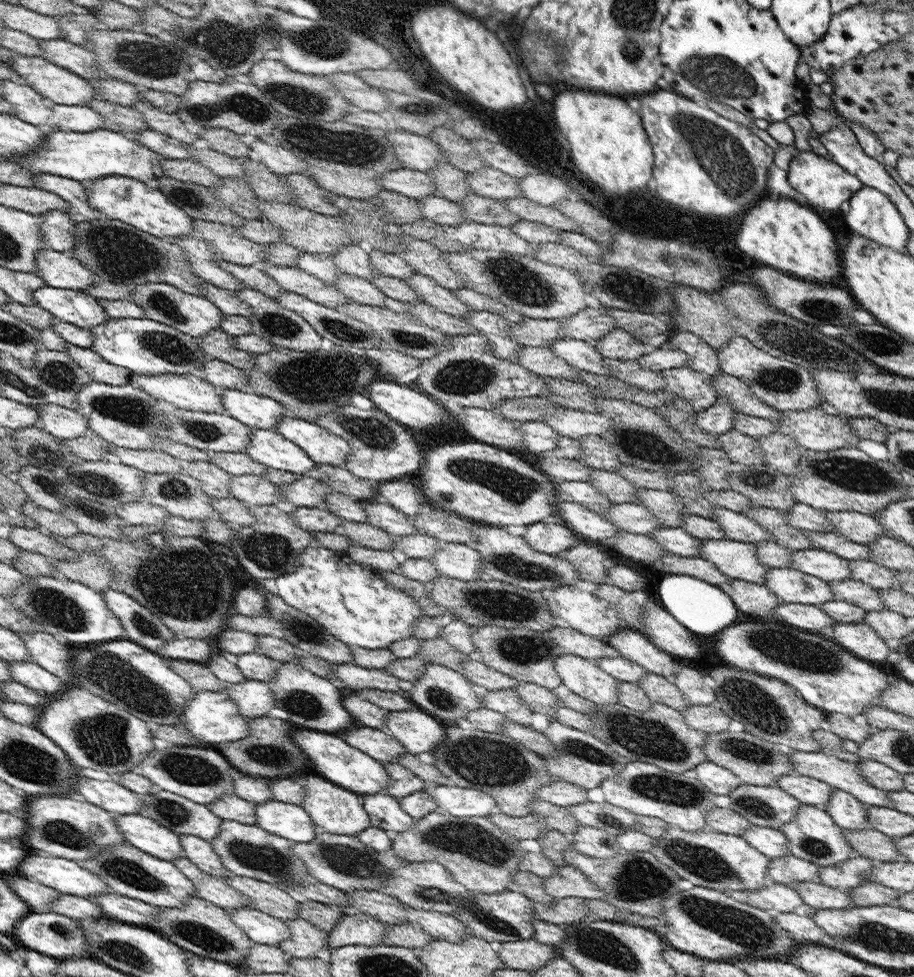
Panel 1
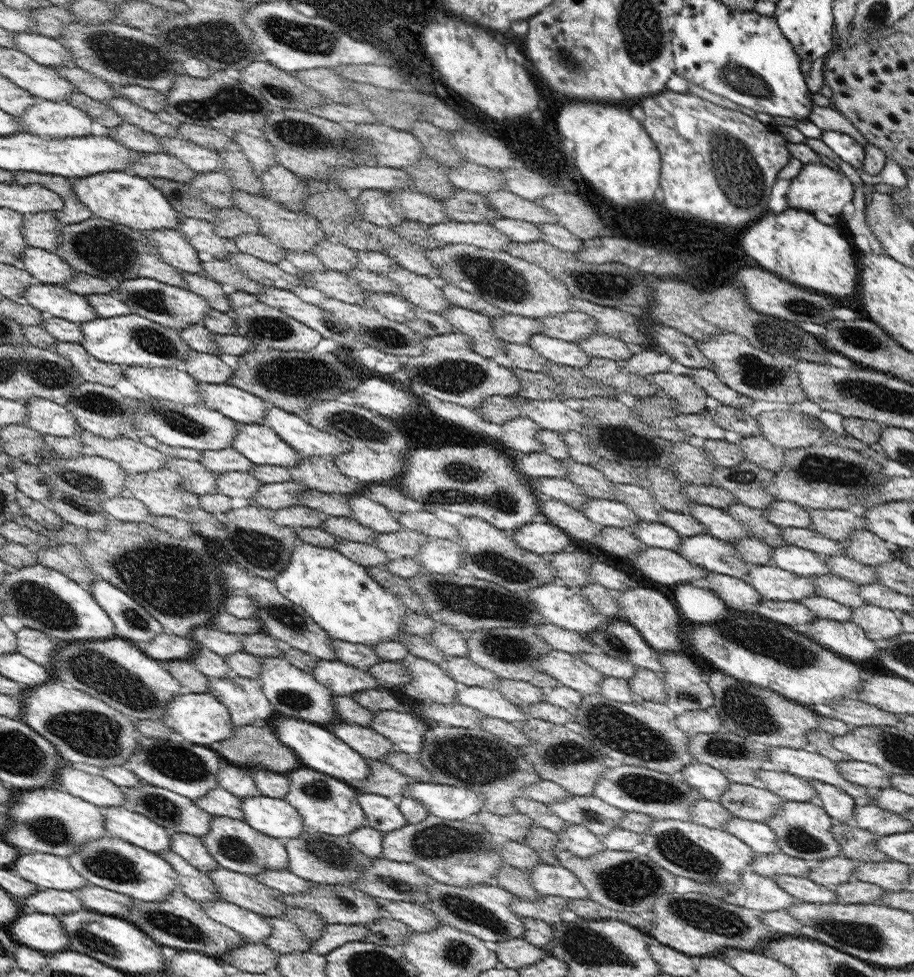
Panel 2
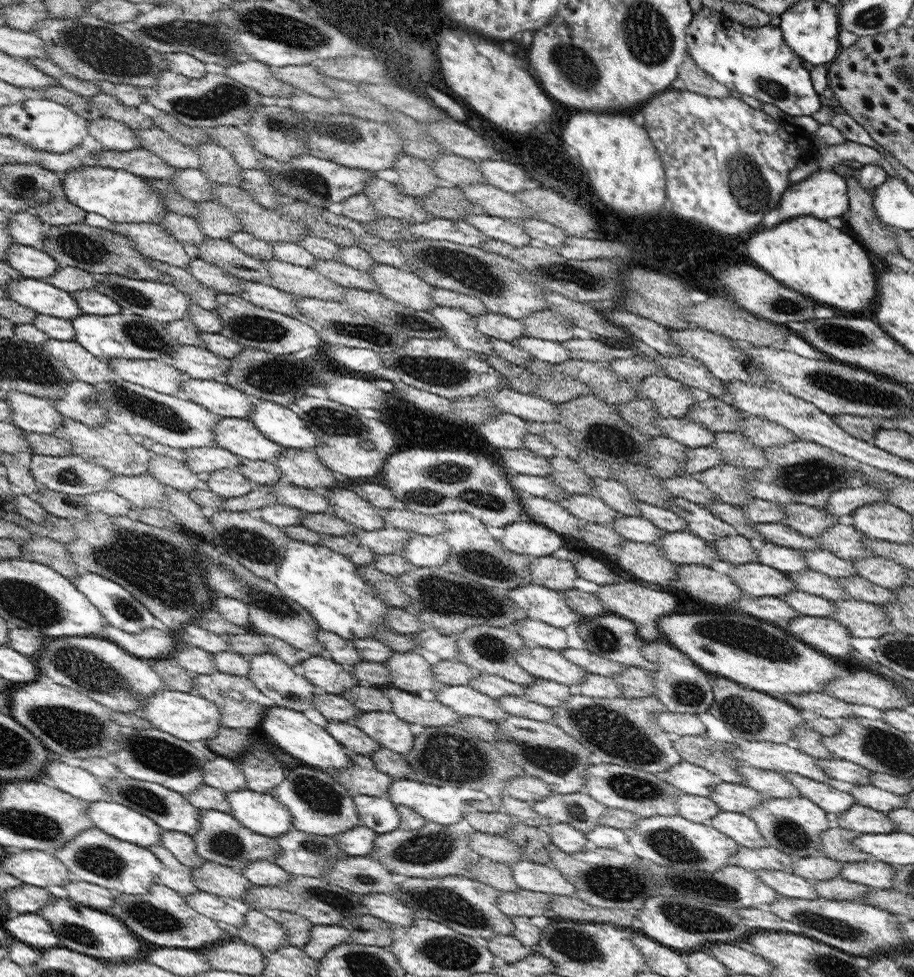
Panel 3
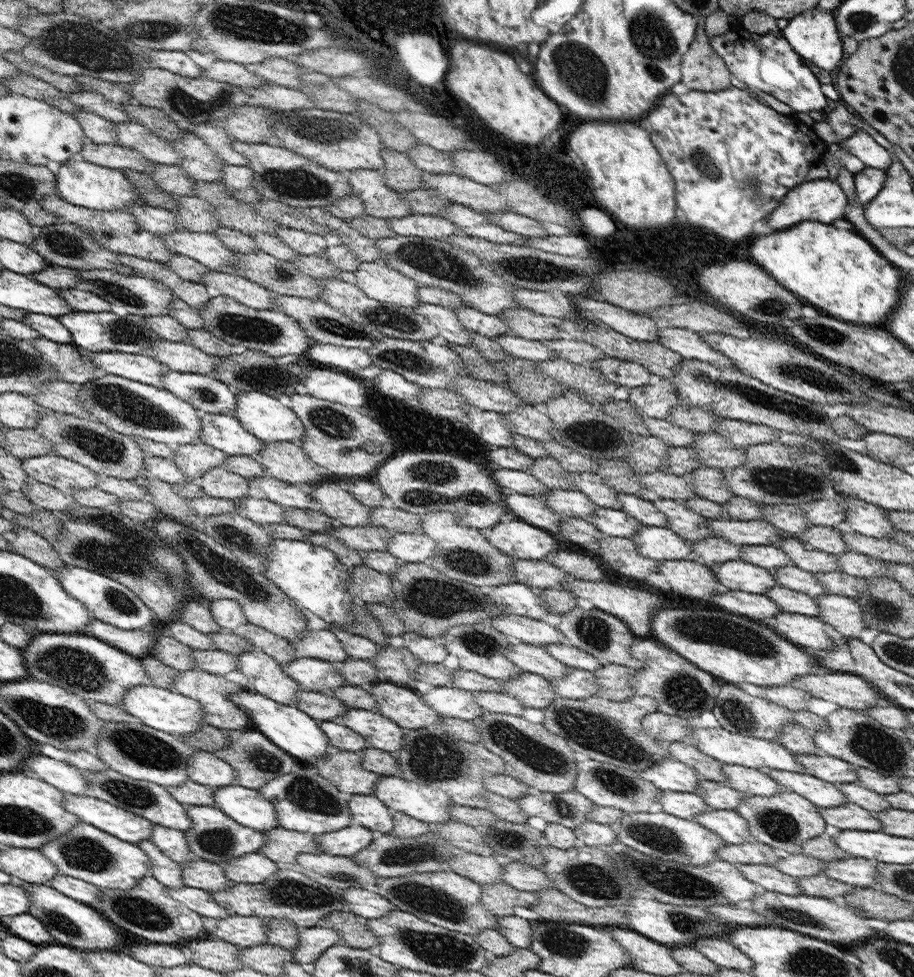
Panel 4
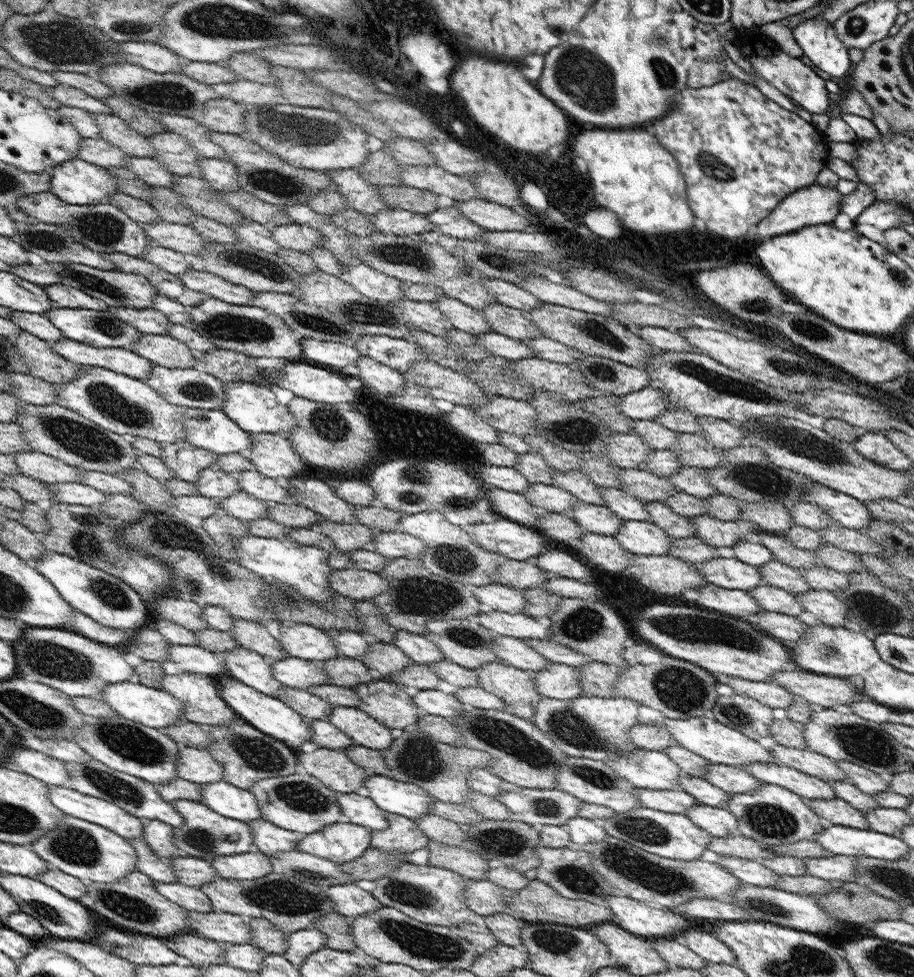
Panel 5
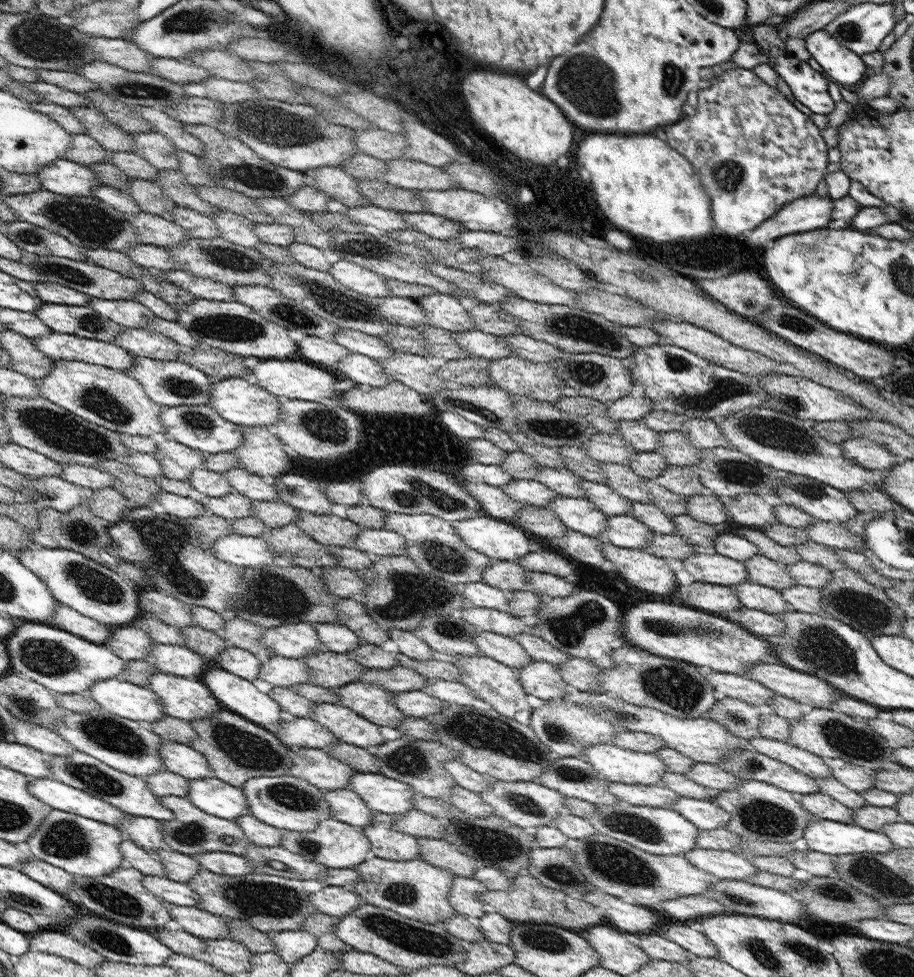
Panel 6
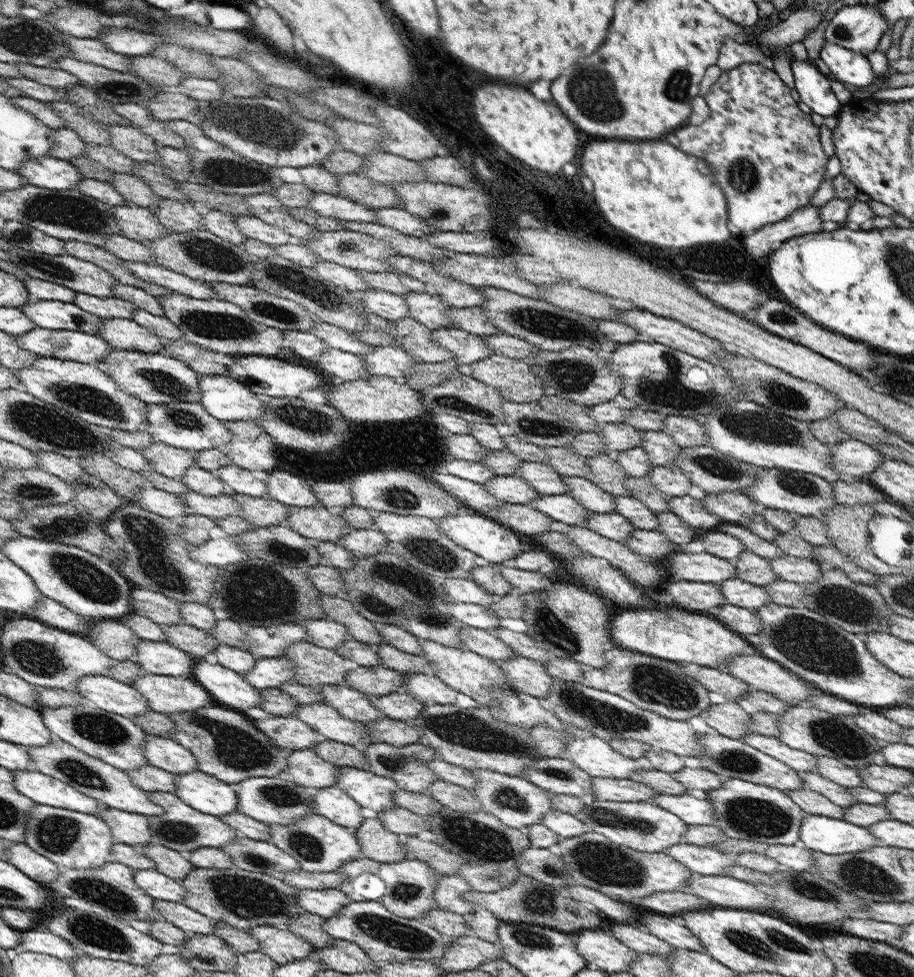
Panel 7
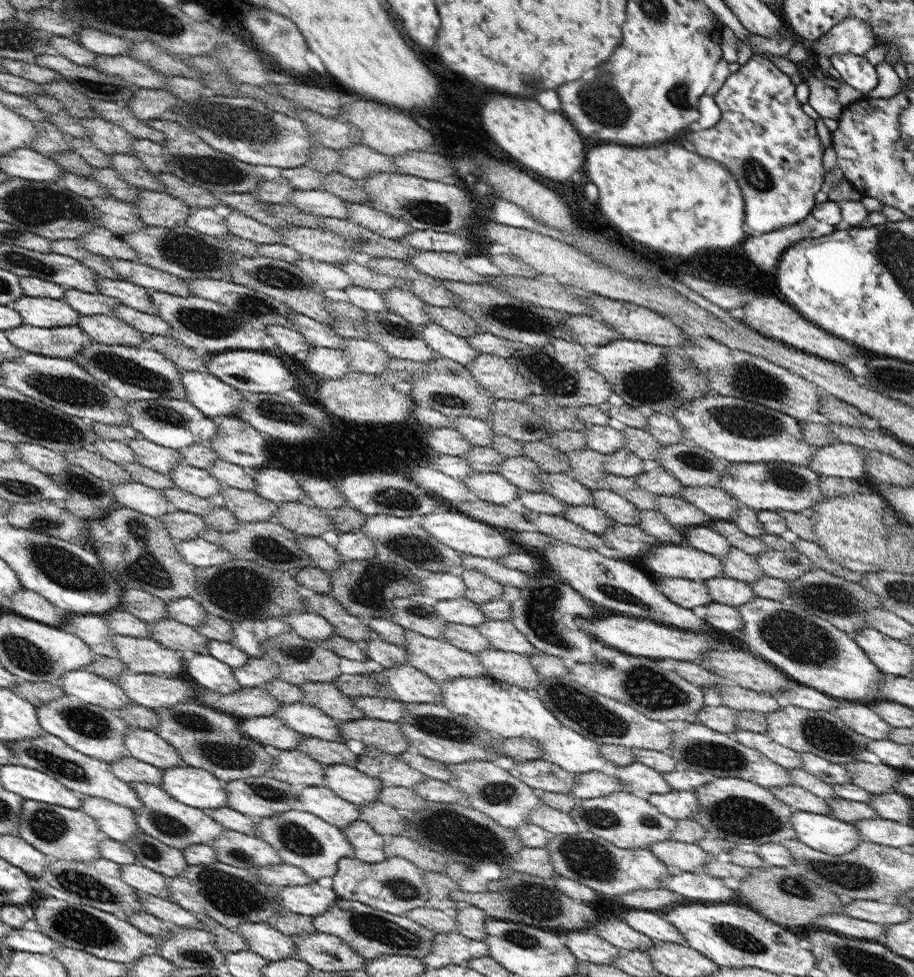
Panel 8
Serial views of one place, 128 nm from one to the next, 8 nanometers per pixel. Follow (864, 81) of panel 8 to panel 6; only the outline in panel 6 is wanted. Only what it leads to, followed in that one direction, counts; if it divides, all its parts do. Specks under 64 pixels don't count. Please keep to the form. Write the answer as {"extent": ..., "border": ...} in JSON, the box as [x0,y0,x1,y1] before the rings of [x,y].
{"extent":[804,30,866,88],"border":[[[815,30],[804,44],[810,58],[823,69],[826,78],[837,84],[852,88],[863,82],[866,65],[860,56],[838,44],[825,30]]]}

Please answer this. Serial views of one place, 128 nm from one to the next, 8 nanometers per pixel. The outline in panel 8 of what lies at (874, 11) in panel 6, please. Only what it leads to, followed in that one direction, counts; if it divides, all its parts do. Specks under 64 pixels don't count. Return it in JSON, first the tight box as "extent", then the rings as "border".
{"extent":[819,18,874,56],"border":[[[843,18],[819,39],[826,54],[841,55],[850,53],[863,56],[874,46],[871,28],[857,18]]]}

